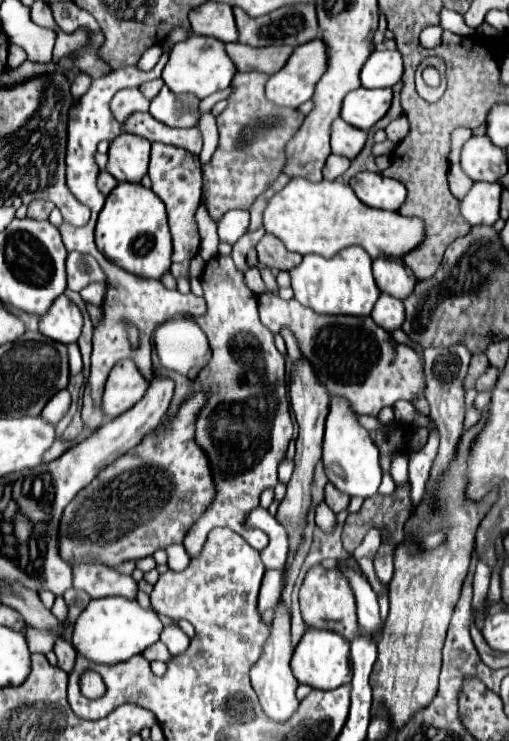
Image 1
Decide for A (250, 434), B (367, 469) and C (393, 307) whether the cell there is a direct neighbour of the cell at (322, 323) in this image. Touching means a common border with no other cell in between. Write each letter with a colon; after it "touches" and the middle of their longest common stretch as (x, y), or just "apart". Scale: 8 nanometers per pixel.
A: touches (260, 319)
B: touches (346, 401)
C: touches (378, 324)

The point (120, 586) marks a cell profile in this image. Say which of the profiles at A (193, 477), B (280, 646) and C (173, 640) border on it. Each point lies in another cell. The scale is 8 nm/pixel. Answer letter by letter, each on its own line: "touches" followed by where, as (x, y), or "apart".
A: touches (95, 560)
B: apart
C: apart

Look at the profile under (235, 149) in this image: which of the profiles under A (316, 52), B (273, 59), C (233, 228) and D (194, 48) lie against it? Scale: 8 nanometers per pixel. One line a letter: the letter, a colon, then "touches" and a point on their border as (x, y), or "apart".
A: touches (271, 102)
B: touches (255, 70)
C: touches (230, 209)
D: touches (232, 79)

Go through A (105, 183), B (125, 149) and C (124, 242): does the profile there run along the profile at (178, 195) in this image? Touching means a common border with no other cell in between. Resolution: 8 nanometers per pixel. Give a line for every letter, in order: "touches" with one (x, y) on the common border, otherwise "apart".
A: apart
B: touches (149, 158)
C: touches (167, 220)

